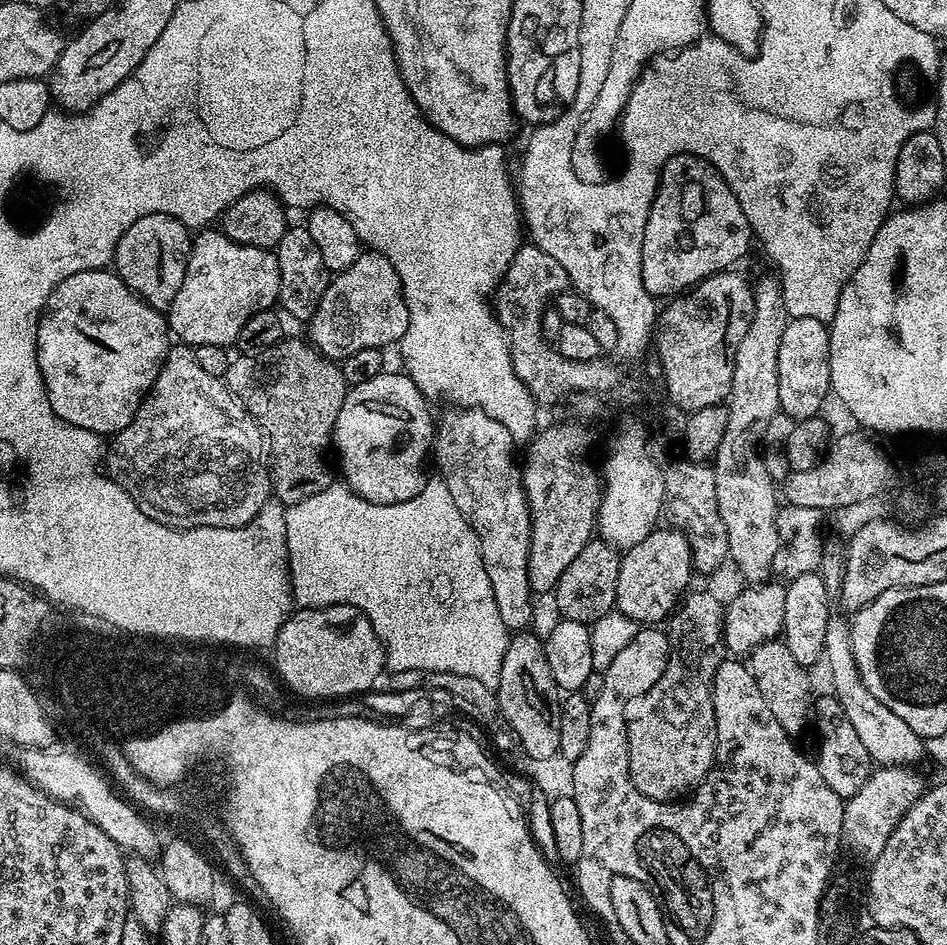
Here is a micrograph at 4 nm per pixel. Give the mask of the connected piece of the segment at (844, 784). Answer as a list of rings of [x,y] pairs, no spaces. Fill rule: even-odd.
[[[834,695],[815,697],[814,728],[815,724],[817,730],[820,731],[820,749],[814,753],[818,774],[822,774],[822,782],[826,782],[826,786],[830,786],[834,794],[838,794],[841,800],[848,801],[870,778],[874,761],[866,752],[865,746],[862,746],[853,723],[850,722],[850,718],[846,718],[844,709]]]

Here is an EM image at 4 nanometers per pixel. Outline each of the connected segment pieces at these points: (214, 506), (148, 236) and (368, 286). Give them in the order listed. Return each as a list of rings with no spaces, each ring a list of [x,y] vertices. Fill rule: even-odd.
[[[176,342],[171,345],[164,359],[164,365],[160,368],[160,373],[156,381],[152,383],[143,402],[138,406],[130,426],[126,426],[122,431],[115,433],[111,437],[106,448],[106,474],[115,484],[122,486],[136,499],[136,503],[143,506],[149,513],[159,514],[167,523],[173,526],[191,526],[193,528],[241,528],[246,526],[262,510],[264,504],[269,503],[272,492],[272,478],[270,475],[270,457],[266,447],[266,437],[254,417],[248,413],[244,403],[228,389],[221,377],[214,374],[206,374],[198,366],[198,361],[194,358],[192,348],[183,342]]]
[[[161,212],[146,214],[146,218],[138,218],[138,222],[118,238],[114,271],[148,304],[166,310],[174,302],[178,290],[182,290],[193,239],[193,233],[178,218]]]
[[[361,251],[354,266],[350,266],[344,272],[335,273],[329,279],[328,288],[322,294],[322,302],[318,302],[318,310],[314,310],[307,328],[312,347],[319,350],[323,356],[337,362],[344,361],[347,356],[363,348],[384,350],[387,349],[387,344],[395,345],[404,337],[408,329],[408,307],[404,301],[402,282],[394,266],[380,252]]]

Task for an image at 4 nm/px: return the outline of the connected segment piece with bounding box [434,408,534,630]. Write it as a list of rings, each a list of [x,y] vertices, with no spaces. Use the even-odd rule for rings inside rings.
[[[479,408],[448,410],[448,413],[441,420],[439,417],[438,427],[434,432],[434,460],[436,456],[436,468],[440,471],[437,472],[439,479],[446,482],[446,490],[450,490],[450,498],[454,498],[454,506],[458,506],[462,518],[466,518],[466,522],[472,527],[474,534],[478,538],[478,550],[482,554],[482,566],[486,570],[486,578],[490,578],[490,590],[494,590],[494,602],[498,602],[498,614],[502,614],[502,622],[509,630],[524,630],[531,625],[528,623],[532,620],[532,599],[534,599],[534,593],[530,586],[530,578],[528,577],[532,523],[530,522],[530,514],[528,513],[528,500],[524,497],[524,478],[521,465],[518,463],[518,452],[516,456],[516,452],[512,447],[514,447],[514,441],[510,430],[506,430],[506,426],[502,422],[490,418],[485,412],[480,411]]]

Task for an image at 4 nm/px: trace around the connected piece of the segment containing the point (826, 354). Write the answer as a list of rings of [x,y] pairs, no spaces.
[[[791,318],[782,330],[782,343],[778,345],[778,402],[780,412],[791,420],[805,420],[821,415],[824,399],[829,399],[830,334],[829,325],[818,318]]]

